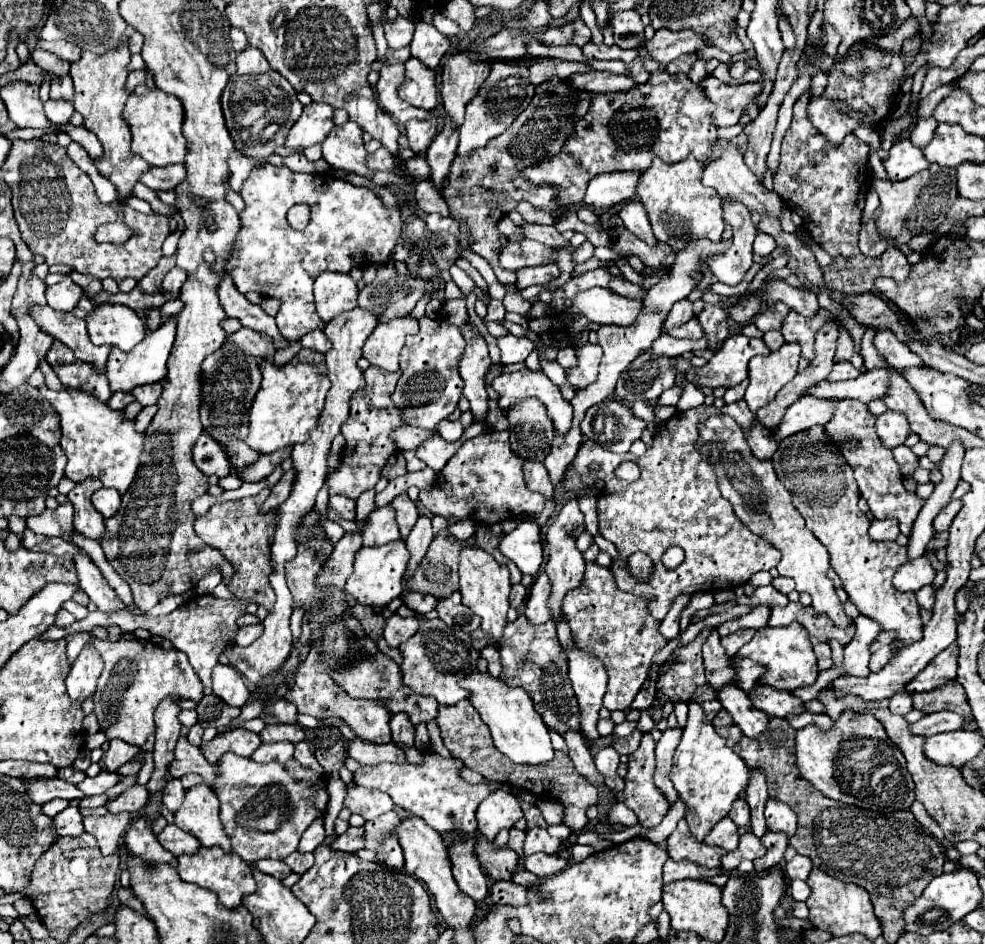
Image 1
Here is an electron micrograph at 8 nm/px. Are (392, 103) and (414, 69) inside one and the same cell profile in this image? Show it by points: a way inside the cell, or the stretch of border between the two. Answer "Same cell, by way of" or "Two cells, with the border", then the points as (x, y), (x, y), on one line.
Two cells, with the border (404, 64), (404, 83), (400, 88), (401, 99), (413, 104), (415, 107), (438, 109)

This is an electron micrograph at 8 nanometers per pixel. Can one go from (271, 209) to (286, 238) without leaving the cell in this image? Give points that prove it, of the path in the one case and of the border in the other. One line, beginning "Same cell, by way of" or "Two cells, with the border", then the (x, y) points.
Same cell, by way of (266, 231)

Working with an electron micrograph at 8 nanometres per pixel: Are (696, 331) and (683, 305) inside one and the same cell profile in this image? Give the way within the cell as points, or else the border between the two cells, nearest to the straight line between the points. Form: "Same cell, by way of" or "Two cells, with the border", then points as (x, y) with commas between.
Two cells, with the border (669, 334), (674, 328), (684, 325), (685, 323), (687, 323), (687, 321), (689, 321), (689, 319), (692, 319), (694, 316)

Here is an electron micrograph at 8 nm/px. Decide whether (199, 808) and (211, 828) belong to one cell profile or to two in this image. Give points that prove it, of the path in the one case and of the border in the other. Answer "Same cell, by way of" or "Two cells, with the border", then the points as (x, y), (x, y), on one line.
Same cell, by way of (201, 819)

